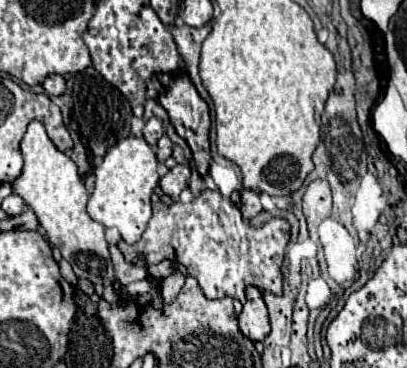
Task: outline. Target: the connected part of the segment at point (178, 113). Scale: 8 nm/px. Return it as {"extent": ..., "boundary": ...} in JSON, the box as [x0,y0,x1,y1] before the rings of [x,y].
{"extent":[157,70,211,174],"boundary":[[[179,70],[179,72],[159,72],[157,78],[159,78],[161,86],[163,86],[163,92],[159,94],[157,102],[167,110],[169,120],[175,126],[177,134],[189,144],[199,174],[205,174],[207,168],[209,168],[209,160],[211,160],[211,156],[209,156],[209,126],[211,126],[211,122],[209,122],[209,106],[199,96],[193,80],[189,78],[189,74],[185,70]]]}

